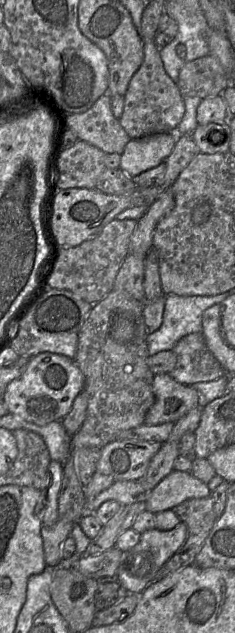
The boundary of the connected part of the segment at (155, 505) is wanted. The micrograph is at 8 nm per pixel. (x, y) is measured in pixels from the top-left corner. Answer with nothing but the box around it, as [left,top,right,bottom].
[146,470,210,513]

